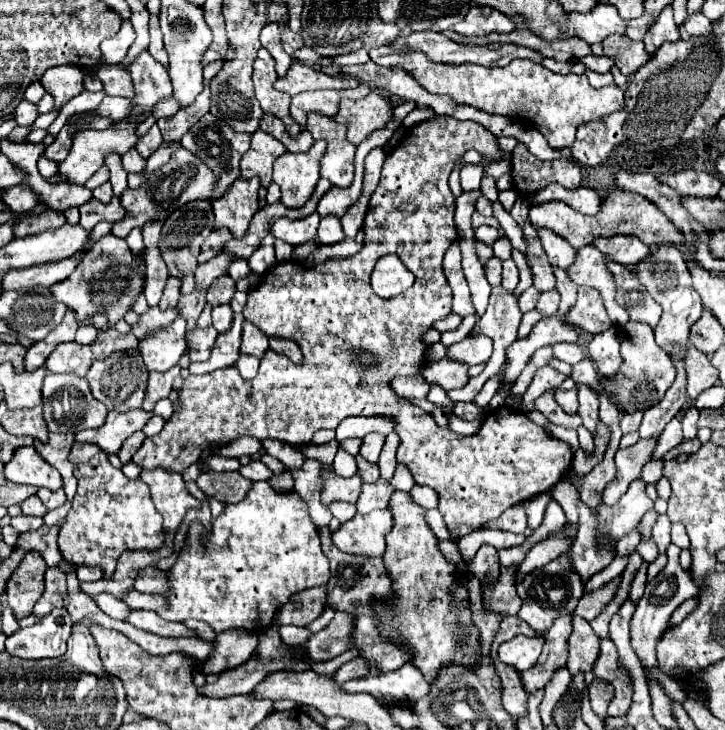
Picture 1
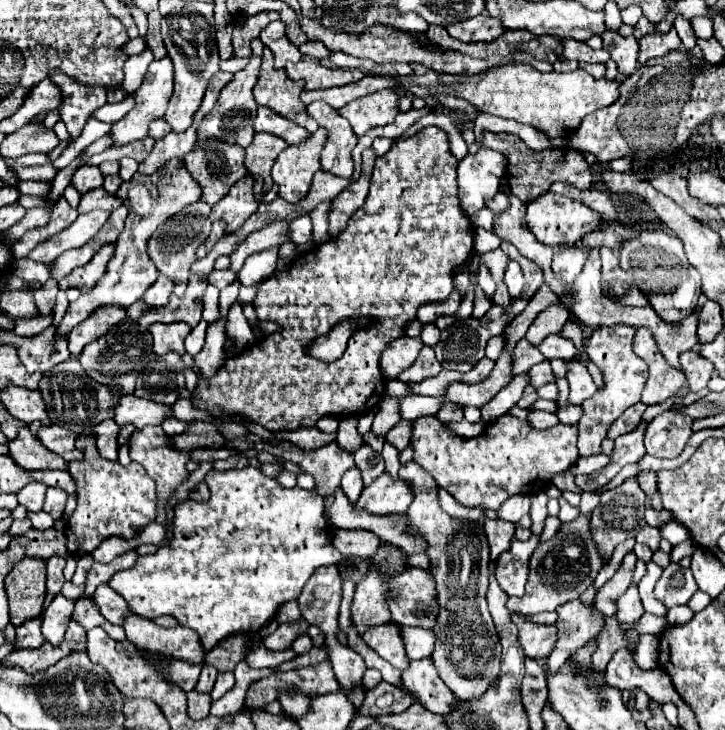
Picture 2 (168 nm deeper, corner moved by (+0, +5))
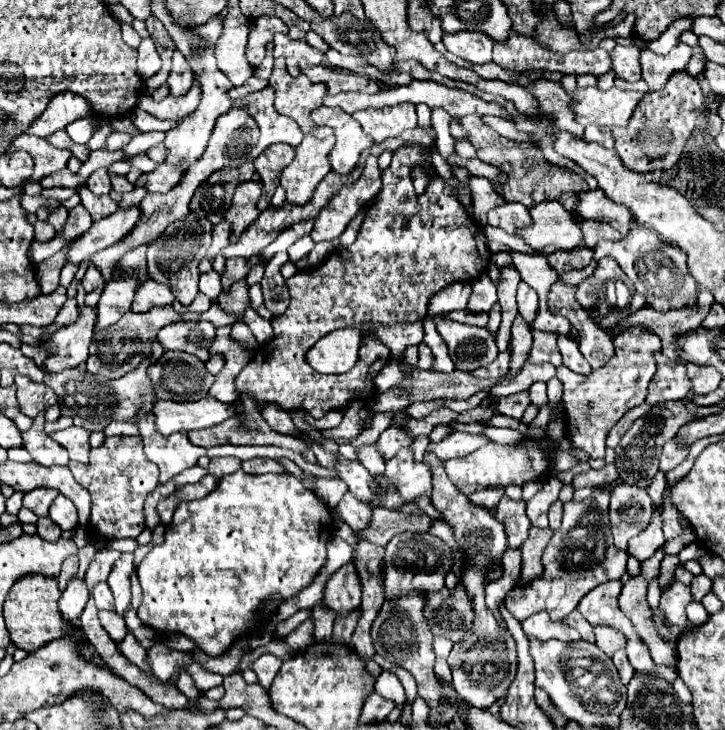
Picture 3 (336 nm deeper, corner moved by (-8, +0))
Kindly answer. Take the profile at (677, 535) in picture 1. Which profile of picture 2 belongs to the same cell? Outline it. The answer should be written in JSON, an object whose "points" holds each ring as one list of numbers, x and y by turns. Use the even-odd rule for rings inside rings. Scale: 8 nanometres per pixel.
{"points":[[685,540,685,542,677,544,677,546,671,550,669,558,671,558,671,562,679,562,681,558,685,558,685,556,691,556,693,552,695,552,695,544,691,544,691,540]]}

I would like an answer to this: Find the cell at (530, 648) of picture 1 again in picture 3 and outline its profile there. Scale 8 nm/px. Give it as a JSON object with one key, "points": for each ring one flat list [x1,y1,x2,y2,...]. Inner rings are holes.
{"points":[[537,613,523,623,523,631,531,637,537,637,539,641,549,641,549,639,561,639,561,641,577,641,581,639,579,633,565,625,563,621,551,621,547,613]]}

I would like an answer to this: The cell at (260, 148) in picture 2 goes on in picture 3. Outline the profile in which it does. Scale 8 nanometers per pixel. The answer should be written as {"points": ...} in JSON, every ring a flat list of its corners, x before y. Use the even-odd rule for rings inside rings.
{"points":[[277,143,267,147,267,151,263,151,263,155,259,155,255,159,255,171,261,175,261,183,263,183,263,195,259,197,259,209,267,209,271,203,271,197,279,185,279,175,283,171,283,167,287,167,291,163,295,155,295,149,287,143]]}

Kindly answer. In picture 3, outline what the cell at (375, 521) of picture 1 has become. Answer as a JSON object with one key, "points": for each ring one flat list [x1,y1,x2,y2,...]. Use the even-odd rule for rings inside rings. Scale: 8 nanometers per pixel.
{"points":[[401,447,399,453,387,461,385,475,407,501,429,493,431,489,431,469,427,463,417,463,413,459,411,447]]}

